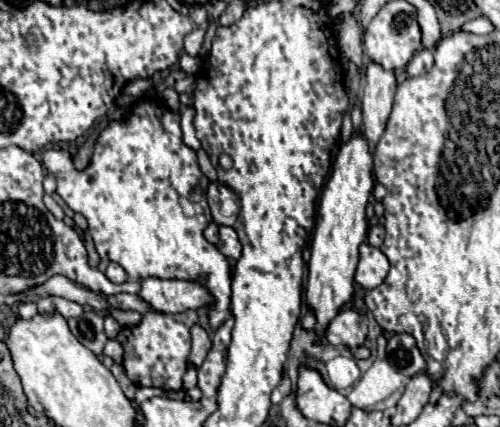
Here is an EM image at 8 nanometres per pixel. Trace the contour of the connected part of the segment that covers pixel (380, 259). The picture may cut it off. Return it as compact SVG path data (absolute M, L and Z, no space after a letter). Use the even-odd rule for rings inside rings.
M363 243L359 247L359 265L357 265L355 281L365 289L375 289L377 285L383 283L387 271L389 271L387 257L377 247Z

